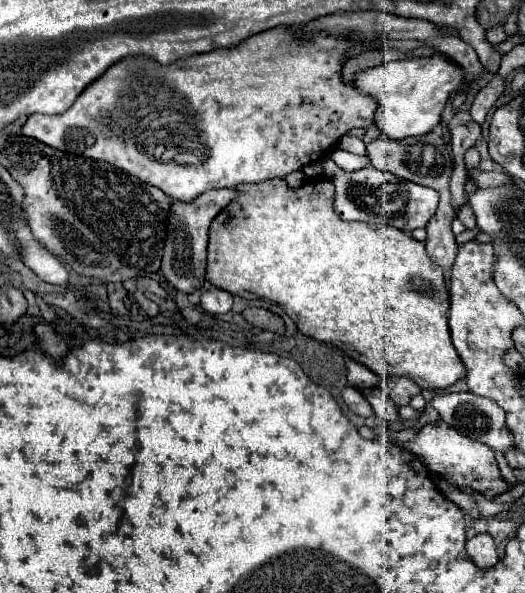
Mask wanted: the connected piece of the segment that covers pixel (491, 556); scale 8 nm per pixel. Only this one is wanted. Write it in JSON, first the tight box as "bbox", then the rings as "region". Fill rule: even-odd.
{"bbox":[466,533,498,567],"region":[[[478,533],[466,541],[466,553],[478,567],[494,567],[498,563],[496,545],[488,533]]]}

